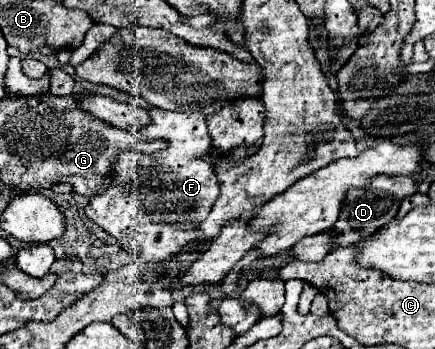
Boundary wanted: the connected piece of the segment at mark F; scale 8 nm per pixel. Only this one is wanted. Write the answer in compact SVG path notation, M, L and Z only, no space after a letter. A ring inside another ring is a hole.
M151 109L149 115L151 125L139 129L137 135L157 137L159 133L169 133L169 149L155 155L143 155L133 149L121 153L113 165L113 185L89 201L85 215L117 239L125 251L135 253L135 257L141 257L145 263L157 263L181 253L183 245L193 239L193 225L209 215L219 195L219 181L213 173L213 165L199 159L199 155L211 149L203 113ZM143 239L149 239L149 255L145 255L147 245L139 245L139 241L145 243ZM175 239L177 245L171 245L169 241Z

